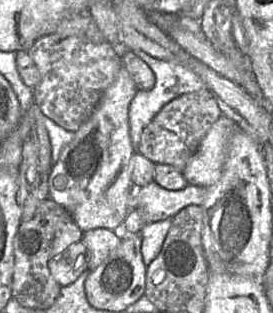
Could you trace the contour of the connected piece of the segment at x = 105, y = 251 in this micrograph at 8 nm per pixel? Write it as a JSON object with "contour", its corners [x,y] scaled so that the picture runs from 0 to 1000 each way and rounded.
{"contour":[[[381,728],[333,732],[304,741],[297,773],[326,818],[326,863],[366,850],[399,812],[440,780],[440,764],[414,735]]]}

